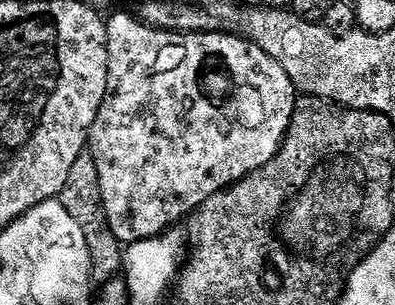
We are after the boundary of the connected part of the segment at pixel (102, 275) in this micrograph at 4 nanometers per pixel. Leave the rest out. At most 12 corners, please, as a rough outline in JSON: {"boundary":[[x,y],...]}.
{"boundary":[[84,151],[61,200],[85,231],[91,280],[120,276],[124,242],[101,199],[97,163]]}

